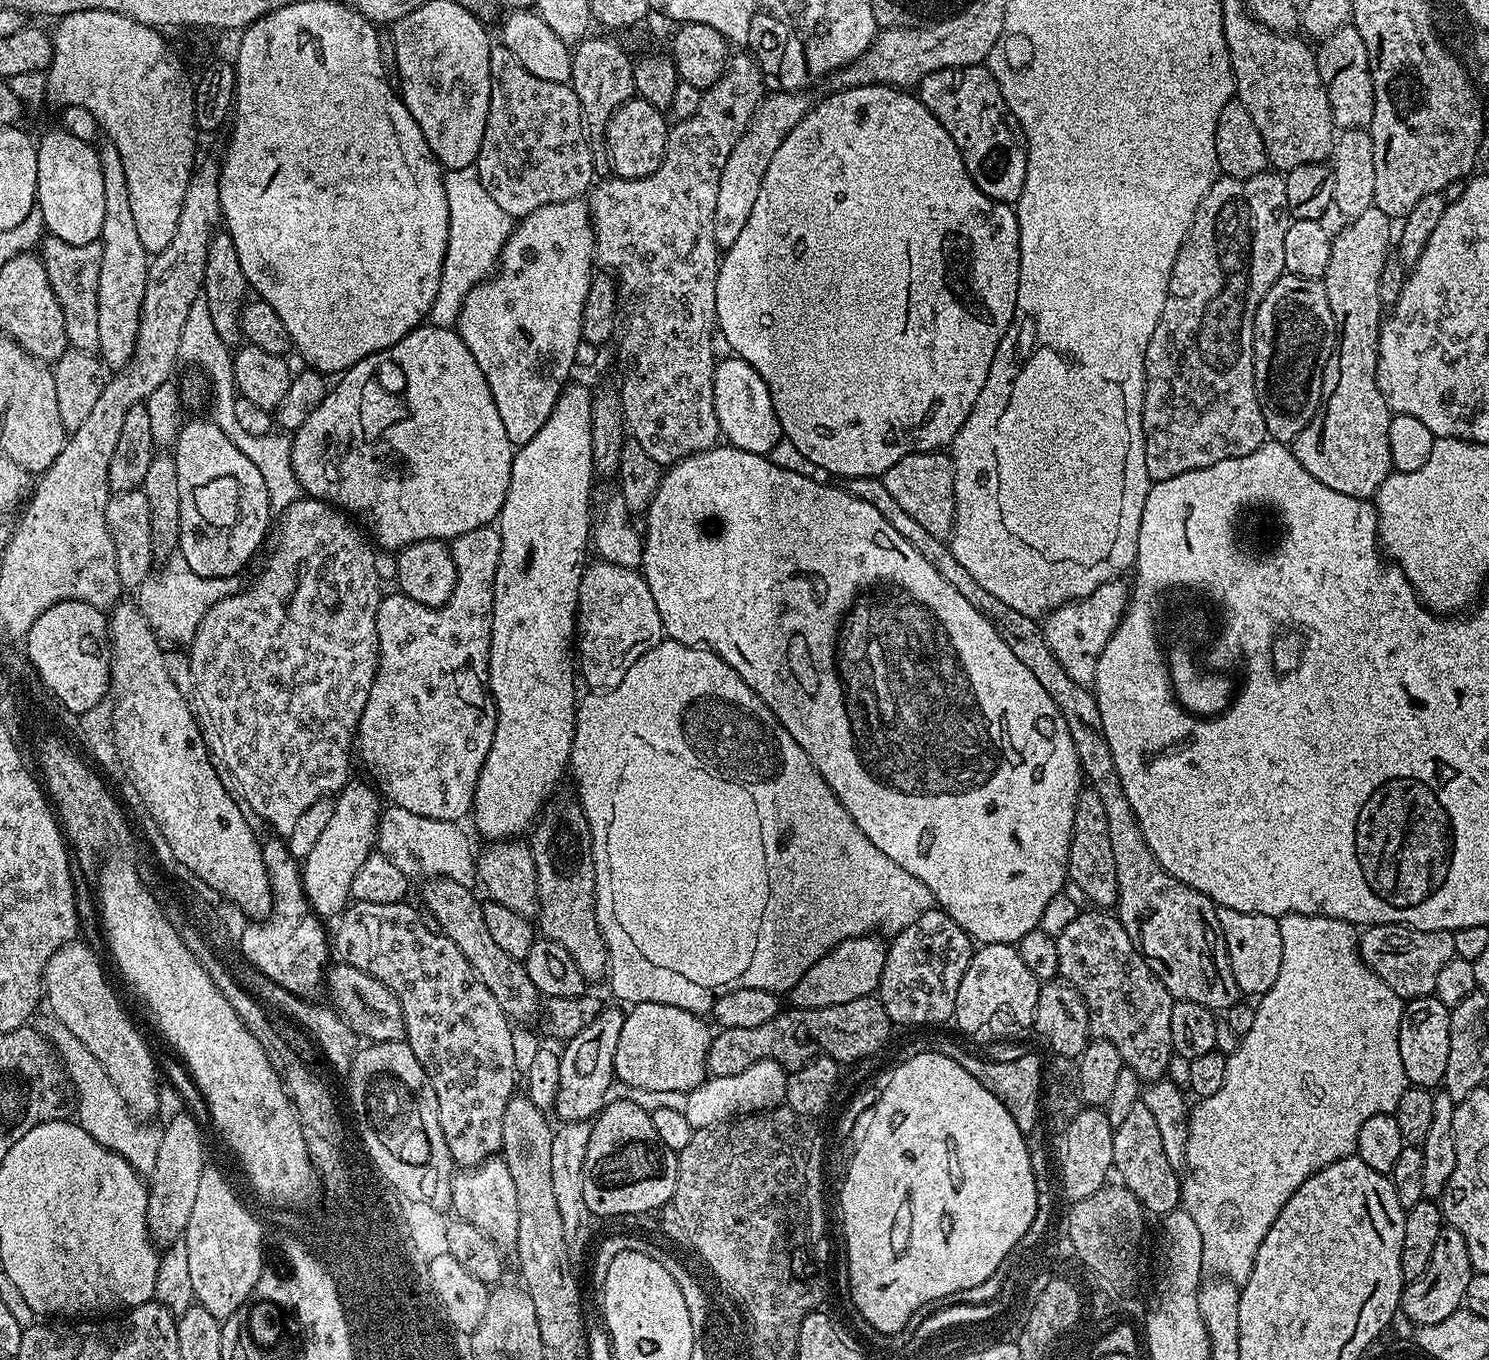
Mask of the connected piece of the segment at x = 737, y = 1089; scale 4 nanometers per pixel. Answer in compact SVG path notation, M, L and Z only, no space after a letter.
M763 1060L750 1070L742 1070L742 1074L729 1076L712 1076L704 1083L688 1093L686 1098L686 1122L690 1122L692 1129L709 1128L727 1120L734 1120L737 1116L748 1116L752 1112L765 1112L767 1108L779 1108L785 1103L786 1082L789 1073L782 1065L773 1060Z

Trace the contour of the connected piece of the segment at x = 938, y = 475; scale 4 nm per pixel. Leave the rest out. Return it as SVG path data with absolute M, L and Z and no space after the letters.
M947 451L911 452L903 456L882 477L886 490L934 538L947 541L956 526L956 503L954 502L954 466Z

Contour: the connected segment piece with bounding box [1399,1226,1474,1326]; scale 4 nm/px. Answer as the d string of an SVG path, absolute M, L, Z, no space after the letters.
M1445 1226L1434 1242L1434 1251L1430 1254L1430 1266L1426 1266L1426 1274L1411 1281L1405 1287L1404 1293L1401 1294L1399 1311L1402 1316L1404 1312L1405 1318L1413 1320L1413 1325L1416 1326L1442 1322L1442 1318L1450 1318L1450 1314L1457 1312L1464 1304L1466 1286L1470 1286L1470 1278L1473 1275L1470 1250L1466 1250L1466 1238L1462 1238L1462 1234L1458 1234L1458 1230L1454 1230L1451 1226Z

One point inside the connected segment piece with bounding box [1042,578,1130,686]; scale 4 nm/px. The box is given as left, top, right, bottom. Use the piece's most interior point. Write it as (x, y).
(1078, 631)

